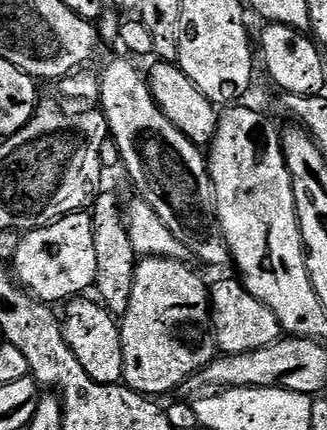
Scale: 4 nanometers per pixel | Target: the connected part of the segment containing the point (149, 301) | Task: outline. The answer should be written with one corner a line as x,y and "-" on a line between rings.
155,255
138,260
132,285
132,301
126,314
121,316
120,330
124,357
122,383
140,395
159,397
158,395
166,395
169,391
177,392
182,384
204,370
216,357
214,332
210,326
210,288
207,280
202,280
190,265
180,259

